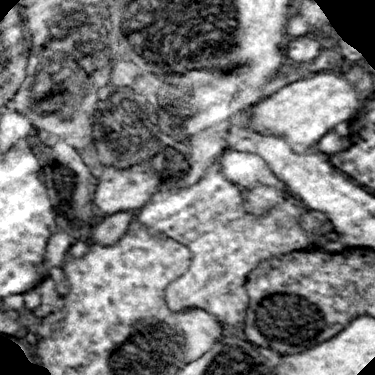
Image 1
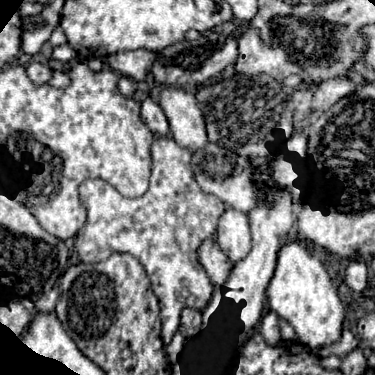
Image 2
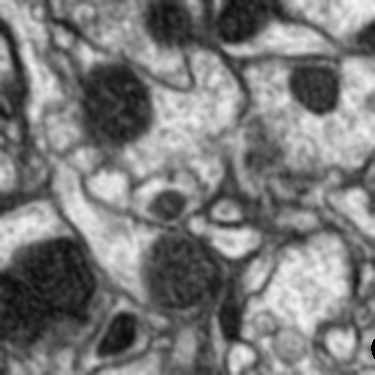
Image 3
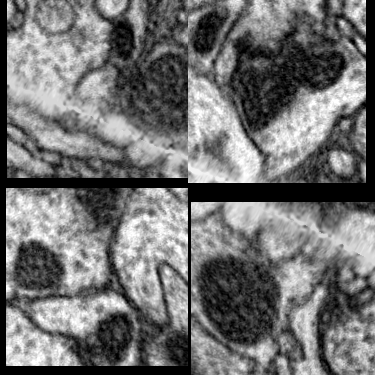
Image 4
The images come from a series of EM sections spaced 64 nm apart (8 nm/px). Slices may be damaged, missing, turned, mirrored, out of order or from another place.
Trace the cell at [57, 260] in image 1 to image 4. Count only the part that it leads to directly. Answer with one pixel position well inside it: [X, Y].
[97, 91]

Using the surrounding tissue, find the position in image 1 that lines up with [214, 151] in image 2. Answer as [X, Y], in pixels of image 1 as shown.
[160, 168]

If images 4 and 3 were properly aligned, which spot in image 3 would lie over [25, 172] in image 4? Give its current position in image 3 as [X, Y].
[331, 182]

